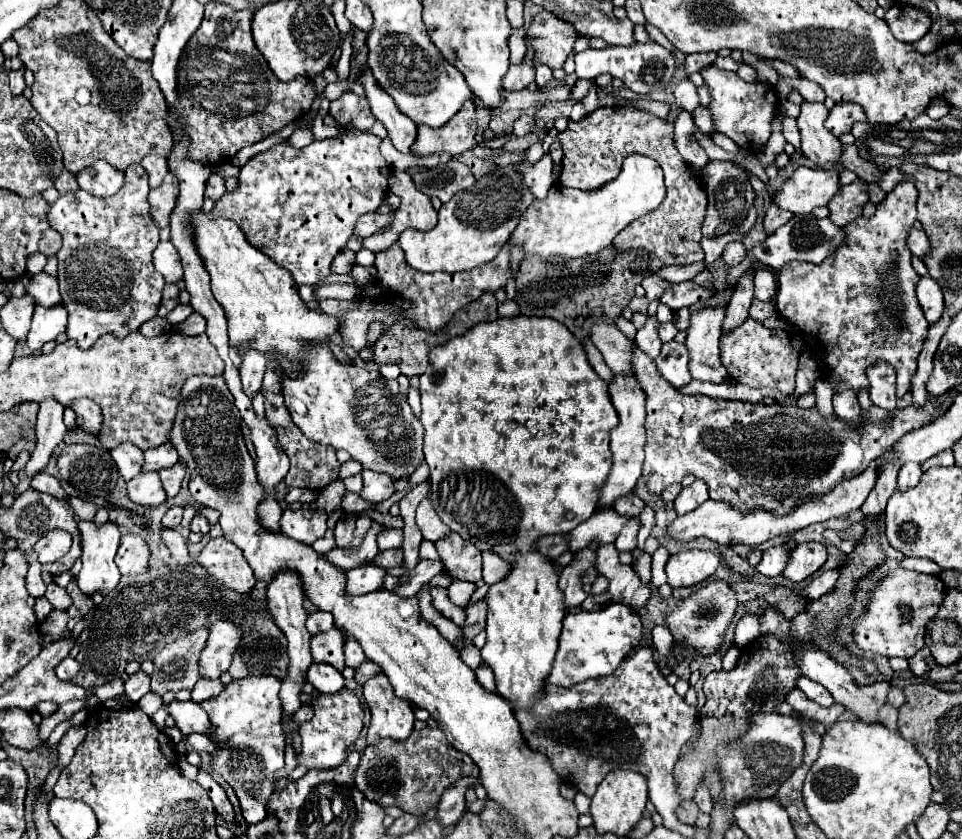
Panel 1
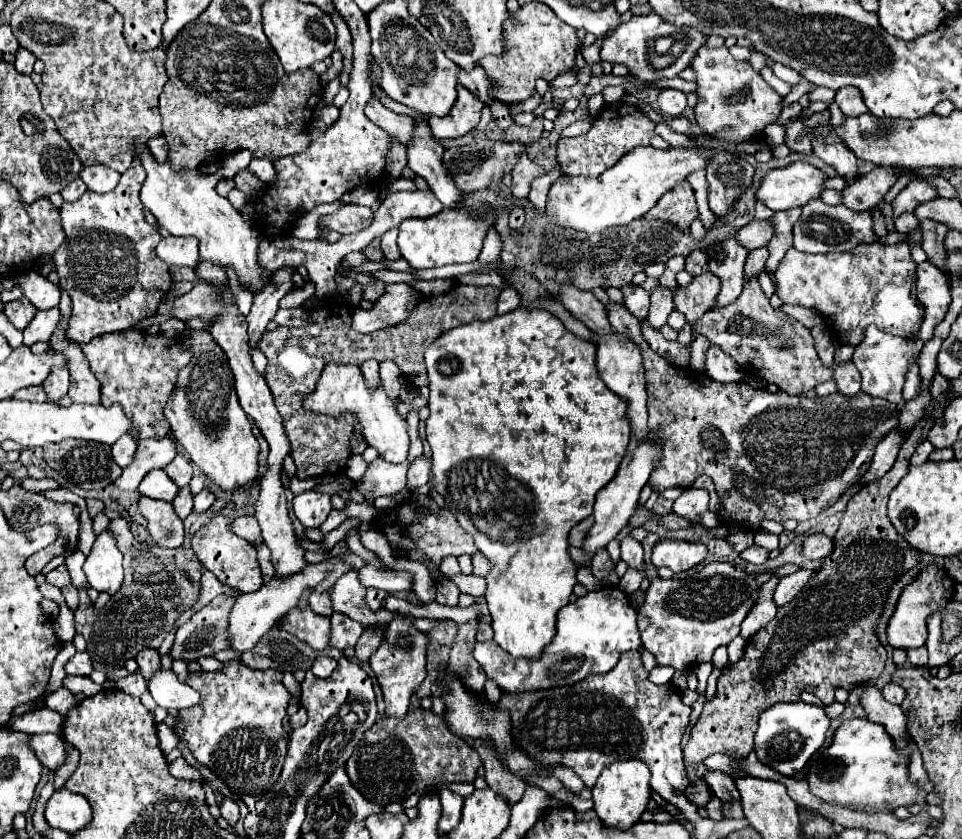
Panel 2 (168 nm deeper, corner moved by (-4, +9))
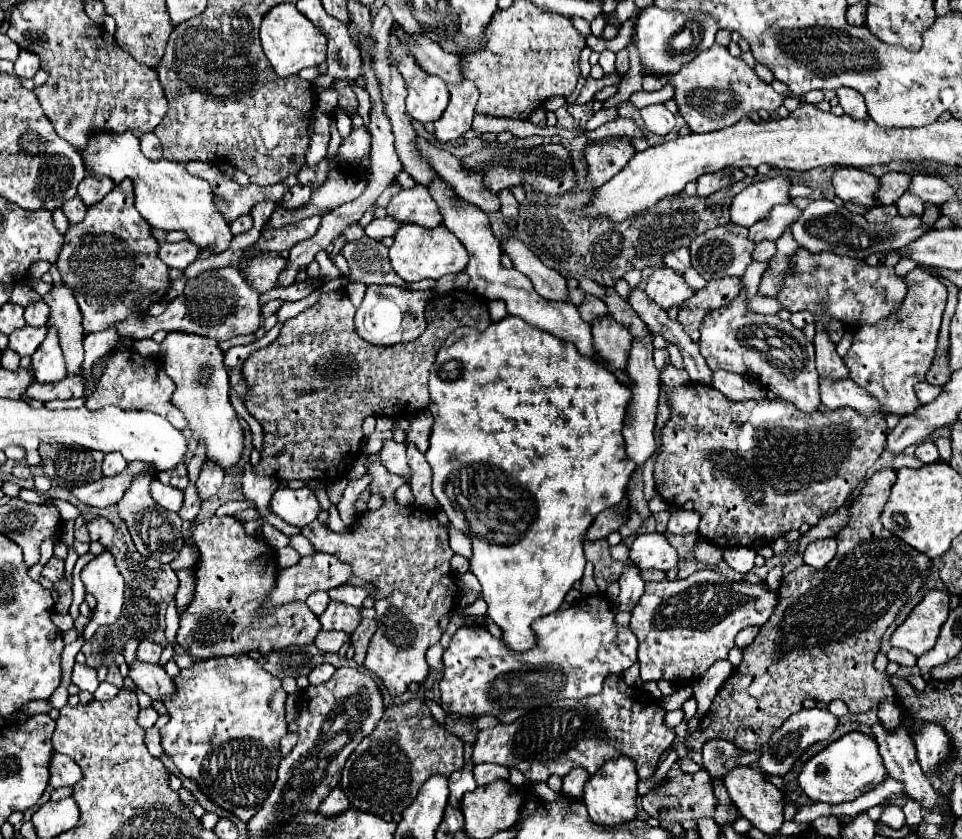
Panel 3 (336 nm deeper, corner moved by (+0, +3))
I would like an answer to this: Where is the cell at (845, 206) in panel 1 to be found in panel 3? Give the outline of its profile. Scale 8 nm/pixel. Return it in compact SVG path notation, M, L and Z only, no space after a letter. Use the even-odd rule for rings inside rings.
M890 171L880 177L880 191L878 191L878 201L880 205L894 205L896 199L908 189L912 175L908 173L896 173Z

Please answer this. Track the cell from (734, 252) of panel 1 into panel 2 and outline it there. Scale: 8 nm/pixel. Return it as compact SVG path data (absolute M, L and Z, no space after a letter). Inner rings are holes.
M752 221L748 223L746 227L742 227L736 237L738 237L738 243L744 245L748 251L752 249L758 249L758 247L764 247L766 241L770 241L770 237L774 235L772 227L768 221Z

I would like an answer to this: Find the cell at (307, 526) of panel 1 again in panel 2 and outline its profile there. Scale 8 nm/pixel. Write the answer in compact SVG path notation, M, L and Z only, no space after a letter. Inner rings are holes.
M304 491L304 493L296 495L292 501L296 519L304 527L320 527L326 521L328 513L332 511L330 499L332 499L330 495L318 493L318 491Z

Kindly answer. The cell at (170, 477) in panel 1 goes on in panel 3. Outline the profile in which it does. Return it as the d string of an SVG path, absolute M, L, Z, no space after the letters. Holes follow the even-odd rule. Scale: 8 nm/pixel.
M180 463L178 467L174 467L174 469L170 469L170 471L156 473L156 479L162 481L164 485L170 485L170 487L176 487L176 489L186 489L186 485L188 485L186 463Z

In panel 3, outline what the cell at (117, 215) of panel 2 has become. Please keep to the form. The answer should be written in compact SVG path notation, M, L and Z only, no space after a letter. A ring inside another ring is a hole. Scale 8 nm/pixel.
M124 179L120 185L116 185L98 205L88 207L88 213L84 221L78 223L78 227L70 225L56 265L62 275L62 281L72 289L80 305L84 317L82 325L86 333L108 329L114 323L140 313L140 307L142 315L148 313L150 305L158 303L170 285L168 265L164 265L162 259L158 259L158 241L152 237L152 227L142 219L142 215L134 207L134 191L130 179Z

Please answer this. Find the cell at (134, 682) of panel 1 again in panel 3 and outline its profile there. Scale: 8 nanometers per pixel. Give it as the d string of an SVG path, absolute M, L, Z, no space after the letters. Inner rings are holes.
M144 639L144 641L140 643L140 647L138 647L136 657L138 657L140 661L146 661L146 663L158 663L160 653L162 653L162 645Z

